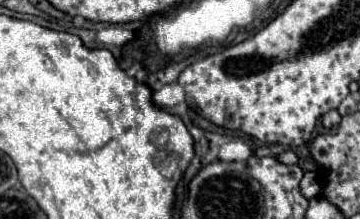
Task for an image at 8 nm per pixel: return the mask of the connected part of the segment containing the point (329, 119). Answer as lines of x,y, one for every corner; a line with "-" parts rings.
332,109
332,111
328,111
328,113
322,115
322,127
328,129
328,131
334,131
340,125
340,119
342,119
340,113
336,109

